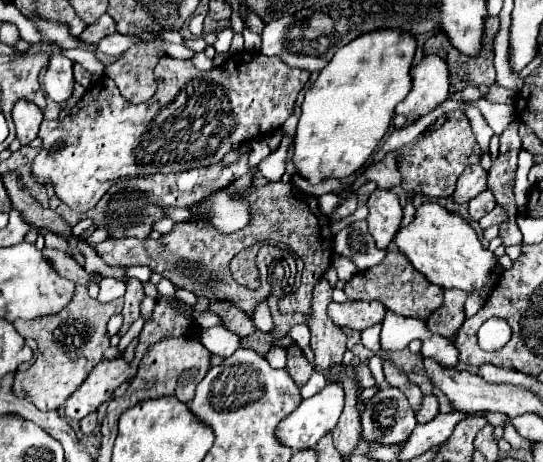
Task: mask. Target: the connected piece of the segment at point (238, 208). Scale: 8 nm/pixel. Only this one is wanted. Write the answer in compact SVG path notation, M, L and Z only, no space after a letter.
M224 190L204 200L198 206L198 212L202 214L202 218L212 220L212 224L224 234L240 230L250 220L248 204L242 198L232 198L232 194L226 194Z

